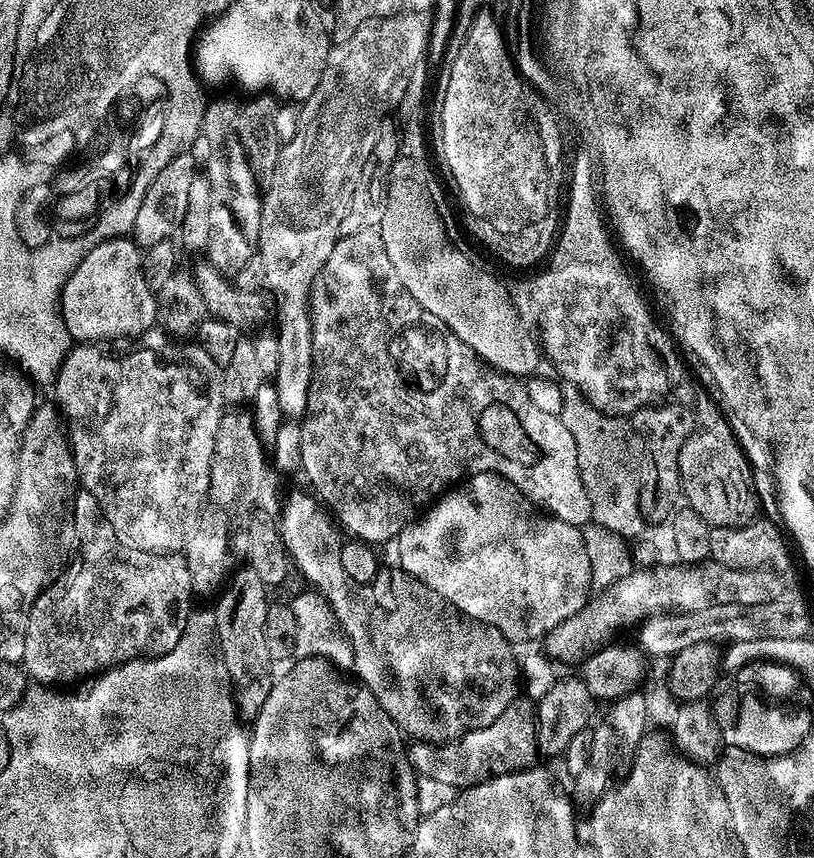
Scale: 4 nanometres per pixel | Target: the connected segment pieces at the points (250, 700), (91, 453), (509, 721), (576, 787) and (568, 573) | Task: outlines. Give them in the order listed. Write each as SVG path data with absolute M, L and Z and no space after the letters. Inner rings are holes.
M247 566L240 569L241 572L236 570L231 573L226 587L218 596L220 601L216 604L216 644L220 647L218 660L222 665L223 675L226 680L228 675L228 680L232 683L230 692L234 697L235 707L239 711L241 708L248 718L252 718L255 717L256 709L266 700L273 681L274 661L266 650L266 638L262 635L270 592L257 574L254 574L254 570Z
M80 342L69 348L67 356L60 363L60 369L56 373L54 389L55 399L66 417L66 435L72 446L72 460L76 463L76 475L81 489L90 494L98 502L106 522L114 530L118 542L122 546L130 546L130 550L146 550L154 554L175 553L182 544L182 531L180 527L188 516L188 507L195 502L206 488L206 477L212 465L212 454L214 452L214 438L218 430L218 422L222 415L222 401L220 398L220 385L208 373L208 368L213 367L212 359L198 346L192 346L177 356L167 356L156 348L136 348L133 352L124 352L121 356L111 356L108 352L99 352L97 345L92 342Z
M527 699L512 701L490 726L482 726L473 732L467 732L462 738L451 740L449 744L434 745L416 742L407 749L406 759L416 776L434 778L437 782L446 782L457 790L472 788L495 776L505 776L511 772L522 772L537 763L536 717L534 708Z
M637 690L629 692L627 696L621 696L611 705L611 708L612 717L605 724L591 729L592 741L588 746L586 759L580 768L584 769L577 774L576 781L572 784L572 792L570 791L571 799L577 805L578 803L588 804L587 806L595 805L597 800L607 794L608 789L613 787L622 765L632 758L636 748L641 745L640 738L644 734L644 727L649 727L648 698L643 691ZM616 771L618 771L617 776Z
M492 472L471 473L463 482L449 487L423 515L405 524L404 529L395 538L394 547L396 547L396 556L400 559L397 560L399 567L403 568L405 572L418 578L418 582L430 586L430 590L434 590L434 594L438 594L446 602L450 602L462 615L494 626L501 634L509 638L515 638L519 634L520 620L534 615L543 604L560 604L563 600L570 599L575 592L582 591L586 586L589 587L590 584L586 552L583 548L581 531L577 525L567 524L556 519L555 516L549 516L543 511L537 510L532 501L527 500L509 480L503 480L501 476L496 476Z

